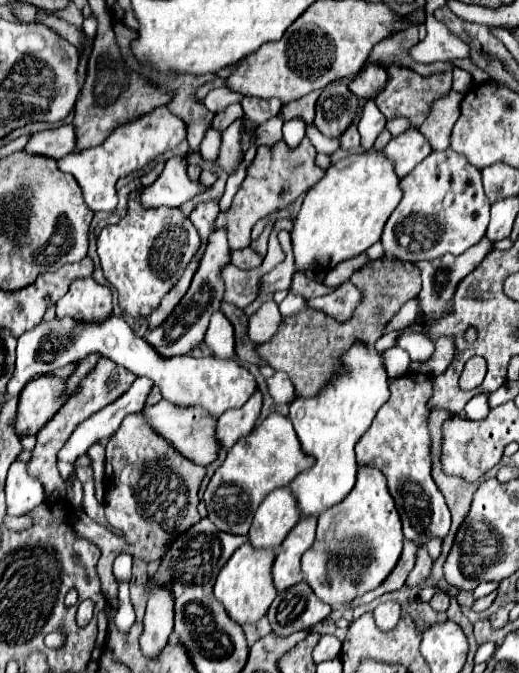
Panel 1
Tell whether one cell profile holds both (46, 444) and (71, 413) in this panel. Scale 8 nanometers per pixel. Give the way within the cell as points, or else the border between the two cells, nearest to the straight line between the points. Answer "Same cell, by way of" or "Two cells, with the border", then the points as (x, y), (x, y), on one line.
Same cell, by way of (67, 430)

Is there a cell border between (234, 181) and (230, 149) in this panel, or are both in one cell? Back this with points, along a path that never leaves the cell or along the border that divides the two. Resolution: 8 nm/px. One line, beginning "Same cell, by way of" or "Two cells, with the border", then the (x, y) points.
Two cells, with the border (229, 174), (233, 174), (236, 171), (238, 166), (242, 163), (243, 157)

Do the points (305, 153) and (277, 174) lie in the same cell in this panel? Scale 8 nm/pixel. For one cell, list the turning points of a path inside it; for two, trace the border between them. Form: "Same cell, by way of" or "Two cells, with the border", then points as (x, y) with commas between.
Same cell, by way of (276, 172)

